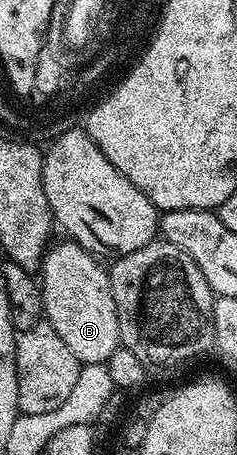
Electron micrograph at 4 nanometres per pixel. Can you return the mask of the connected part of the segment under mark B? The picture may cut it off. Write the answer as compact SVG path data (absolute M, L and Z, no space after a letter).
M72 241L65 243L54 242L45 253L45 258L39 268L39 282L41 296L45 306L44 318L59 333L59 338L67 344L67 349L75 353L79 362L84 364L101 363L108 364L111 353L115 353L121 342L119 333L119 317L115 309L115 297L111 297L111 281L108 270L103 266L98 256L92 251L86 251L84 247Z

